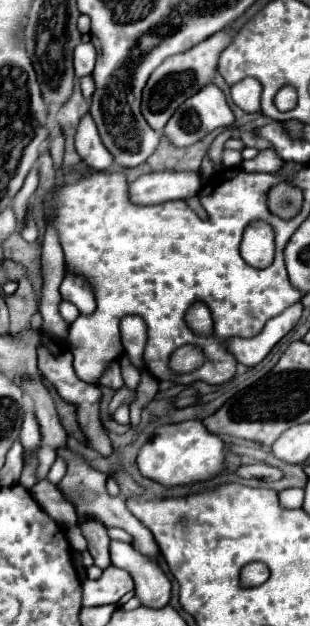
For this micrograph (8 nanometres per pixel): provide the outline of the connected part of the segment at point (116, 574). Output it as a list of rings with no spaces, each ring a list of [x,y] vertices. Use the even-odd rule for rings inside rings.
[[[110,566],[98,580],[86,580],[82,584],[82,600],[92,600],[96,606],[112,604],[112,600],[120,600],[130,590],[134,590],[130,574],[122,568]]]

